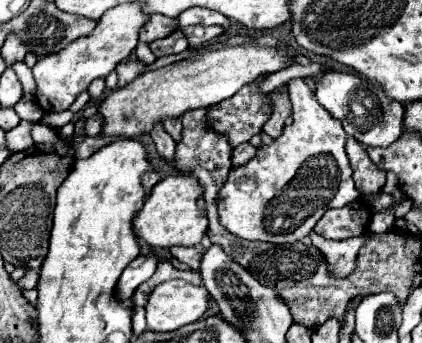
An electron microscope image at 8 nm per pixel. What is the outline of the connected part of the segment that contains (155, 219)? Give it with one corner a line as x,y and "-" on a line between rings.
176,174
160,180
146,196
142,208
136,212
132,220
132,230
136,238
144,240
152,248
198,246
202,240
202,234
208,228
208,218
196,206
196,198
200,194
202,194
202,186
192,176

